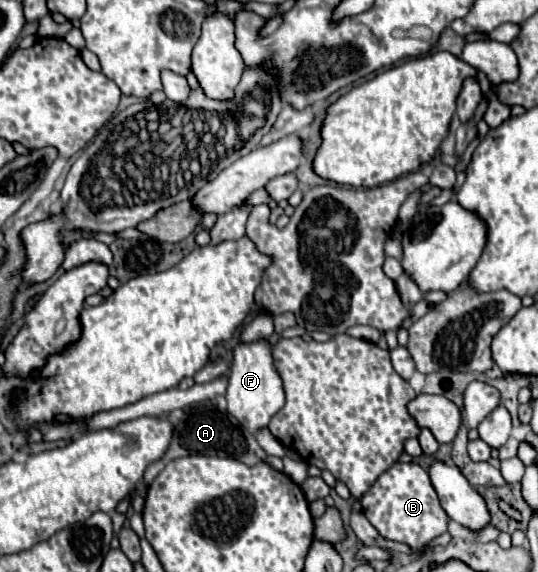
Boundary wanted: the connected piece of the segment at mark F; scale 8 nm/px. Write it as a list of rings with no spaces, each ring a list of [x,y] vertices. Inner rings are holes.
[[[256,339],[252,343],[240,343],[234,349],[234,363],[228,375],[228,411],[254,433],[270,423],[270,417],[284,405],[284,385],[282,377],[272,359],[272,347],[268,339]]]

